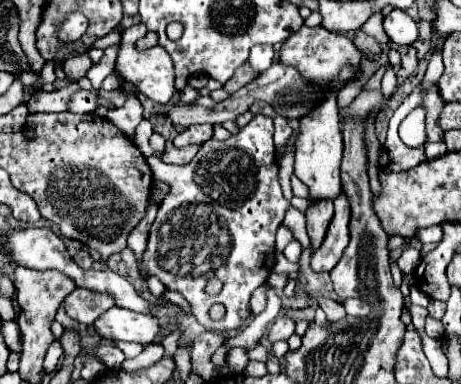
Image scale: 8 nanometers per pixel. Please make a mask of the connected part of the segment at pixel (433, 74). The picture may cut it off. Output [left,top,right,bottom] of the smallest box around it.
[423,48,443,88]

